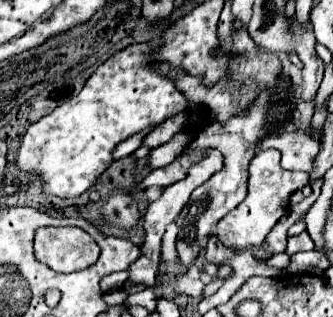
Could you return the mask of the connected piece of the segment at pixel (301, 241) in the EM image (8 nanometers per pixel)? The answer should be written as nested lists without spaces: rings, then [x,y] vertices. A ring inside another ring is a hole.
[[[303,231],[301,235],[293,235],[287,239],[287,253],[293,255],[297,251],[311,251],[313,249],[313,241],[307,235],[307,231]]]

